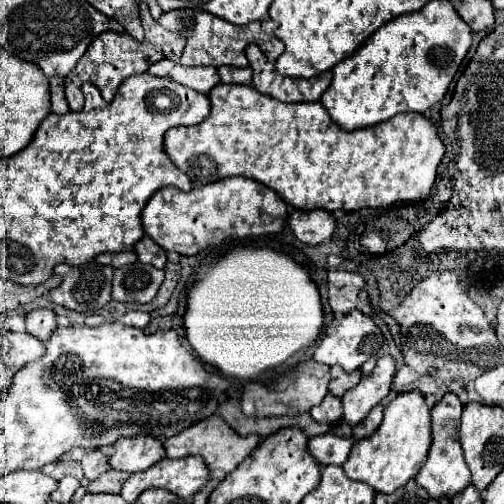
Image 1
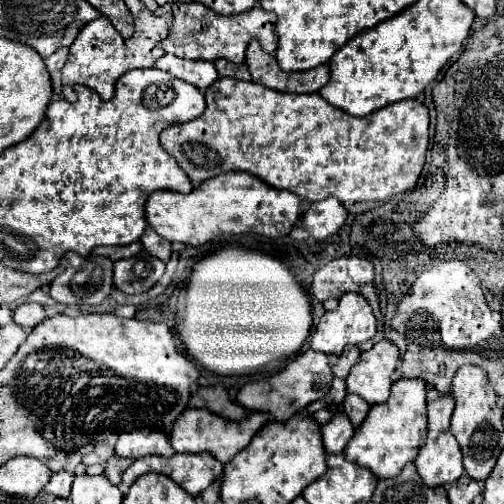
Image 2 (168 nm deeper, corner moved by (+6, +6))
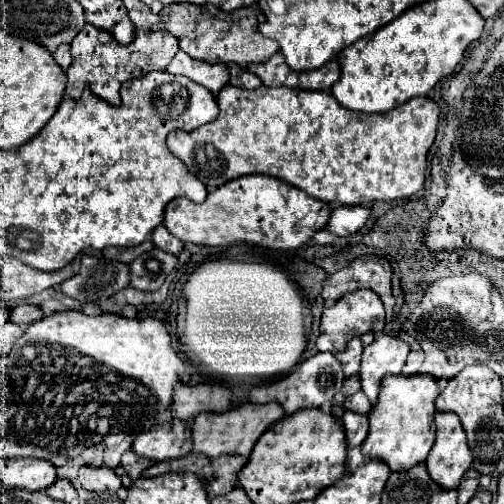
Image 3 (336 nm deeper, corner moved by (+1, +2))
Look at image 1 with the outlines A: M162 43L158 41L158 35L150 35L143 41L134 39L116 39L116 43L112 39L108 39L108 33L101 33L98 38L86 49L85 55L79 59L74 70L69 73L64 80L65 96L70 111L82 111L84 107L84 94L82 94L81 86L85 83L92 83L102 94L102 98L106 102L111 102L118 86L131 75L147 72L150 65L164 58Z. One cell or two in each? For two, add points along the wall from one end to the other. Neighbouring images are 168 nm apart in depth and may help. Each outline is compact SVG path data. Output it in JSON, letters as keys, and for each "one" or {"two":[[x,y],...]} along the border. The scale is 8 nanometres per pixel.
{"A":"one"}

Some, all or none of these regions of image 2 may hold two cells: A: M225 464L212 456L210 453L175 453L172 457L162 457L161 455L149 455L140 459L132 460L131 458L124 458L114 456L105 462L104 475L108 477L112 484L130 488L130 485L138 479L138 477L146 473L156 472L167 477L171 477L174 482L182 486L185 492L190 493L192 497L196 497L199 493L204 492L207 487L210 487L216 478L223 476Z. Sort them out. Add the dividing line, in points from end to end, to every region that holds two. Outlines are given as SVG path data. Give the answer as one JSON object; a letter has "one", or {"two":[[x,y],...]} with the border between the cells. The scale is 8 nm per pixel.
{"A":{"two":[[133,460],[122,473],[122,486]]}}

